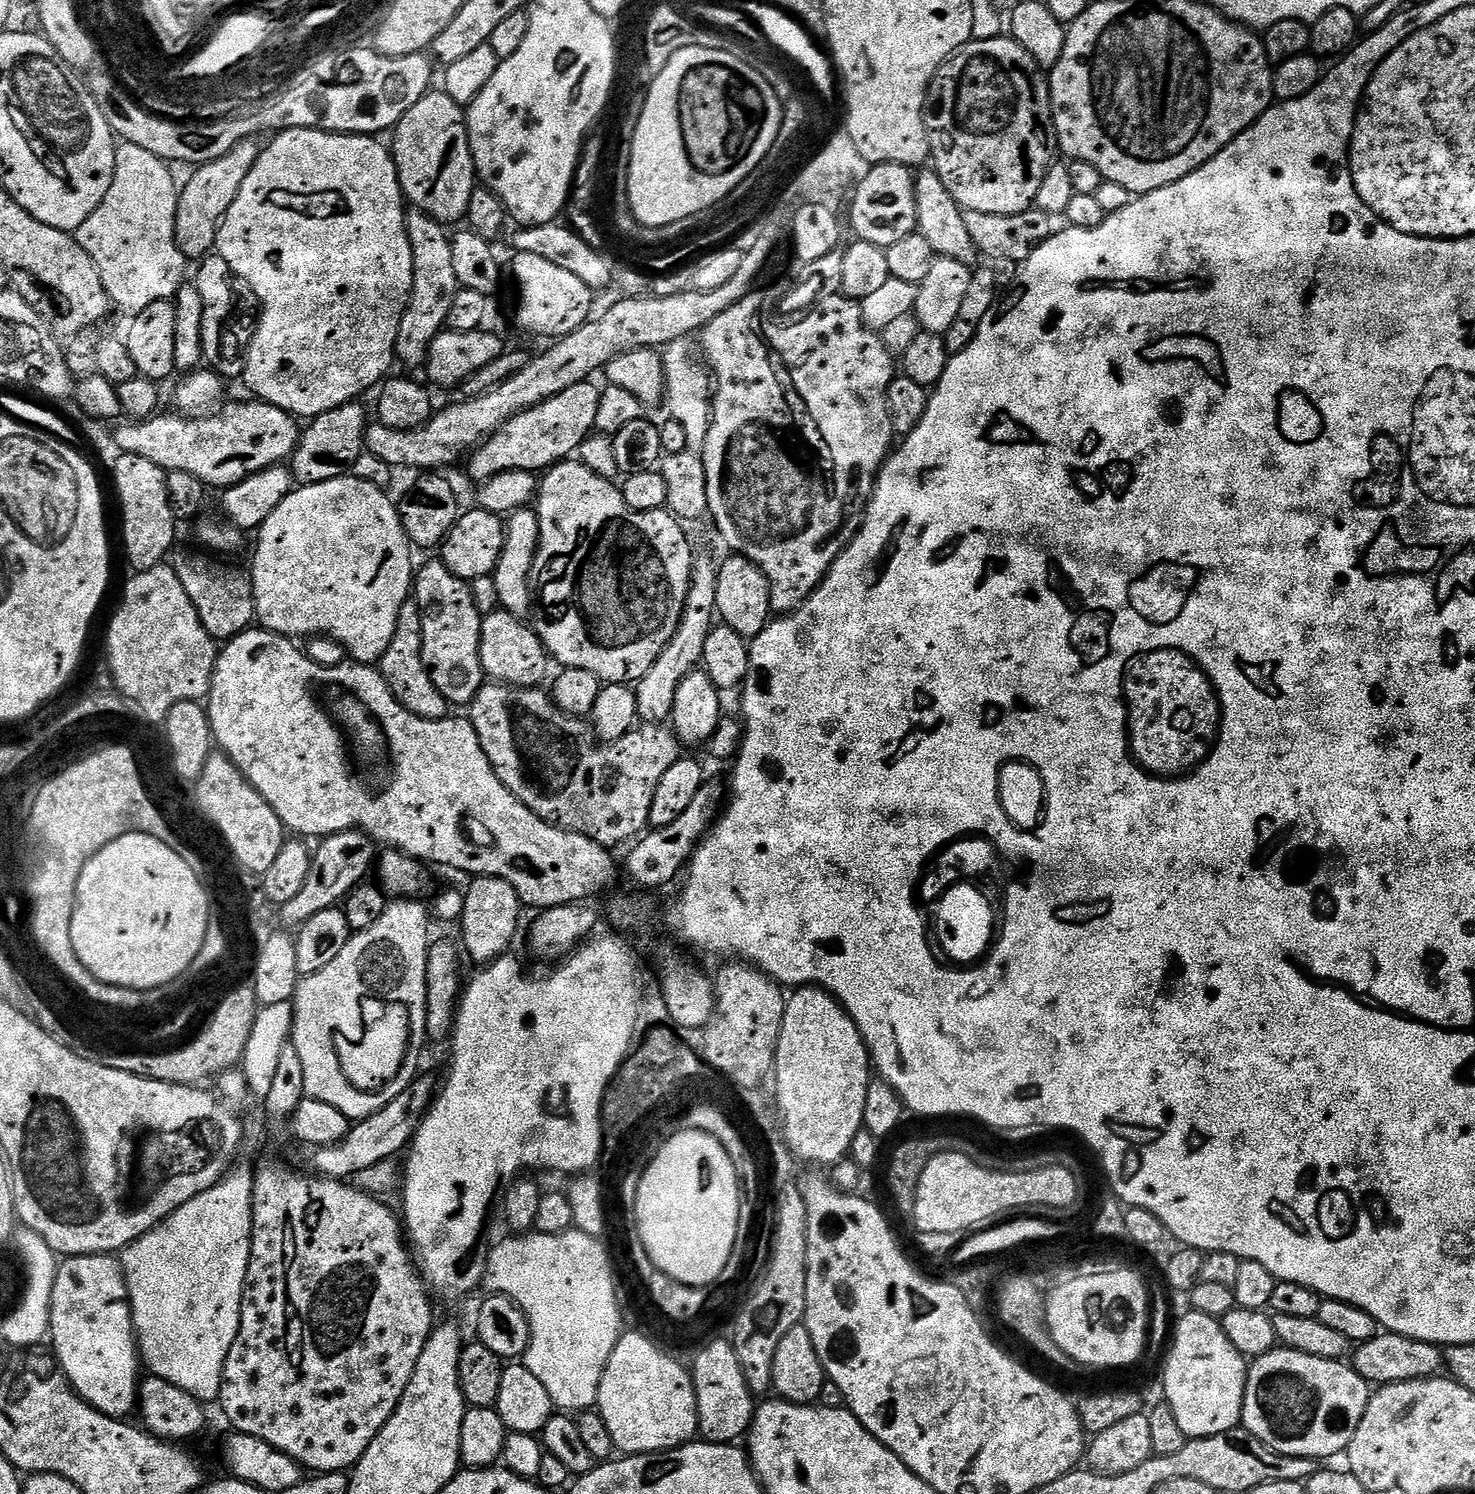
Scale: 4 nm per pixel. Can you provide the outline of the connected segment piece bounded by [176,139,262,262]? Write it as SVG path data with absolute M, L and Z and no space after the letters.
M255 139L243 140L230 150L230 154L222 154L209 164L199 165L193 171L190 182L179 189L176 218L176 240L181 252L189 261L196 262L209 255L216 247L216 235L224 215L230 210L234 198L238 198L238 190L242 190L242 182L246 182L246 174L254 170L254 162L258 162L262 148L256 145Z

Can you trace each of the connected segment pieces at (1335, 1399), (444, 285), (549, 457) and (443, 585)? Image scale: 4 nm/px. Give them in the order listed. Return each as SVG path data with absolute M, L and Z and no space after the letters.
M1277 1346L1266 1354L1255 1357L1248 1365L1244 1409L1240 1415L1242 1428L1278 1454L1324 1462L1327 1461L1327 1456L1336 1456L1339 1452L1340 1455L1347 1453L1366 1414L1369 1395L1368 1381L1360 1377L1356 1369L1347 1363L1314 1358L1298 1350Z
M414 207L407 209L406 219L412 251L412 293L398 326L396 360L408 368L416 368L427 361L434 338L445 331L450 306L454 306L454 298L460 293L461 286L458 274L454 274L454 250L449 229Z
M585 382L570 386L570 390L562 390L562 394L511 416L494 435L467 457L469 474L476 482L483 482L506 470L539 473L553 464L559 464L561 460L569 459L579 449L580 443L593 435L600 393L599 387L595 388L592 382Z
M443 559L428 560L415 573L414 599L422 614L422 658L430 678L434 678L434 686L438 686L449 705L471 705L486 677L480 661L482 614L474 606L469 581L455 576Z

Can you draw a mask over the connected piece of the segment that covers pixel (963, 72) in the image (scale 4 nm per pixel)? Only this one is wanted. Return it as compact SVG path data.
M1001 34L994 38L985 40L971 39L963 44L945 64L934 74L934 78L928 84L928 97L924 103L924 125L926 126L926 138L928 139L928 150L930 153L930 164L946 182L946 190L956 200L956 203L965 212L981 212L982 214L1022 214L1027 208L1036 203L1038 186L1042 186L1042 178L1046 178L1048 167L1054 162L1054 137L1056 128L1052 125L1052 89L1049 77L1045 69L1034 62L1034 58L1021 46L1018 41L1012 39L1011 35Z

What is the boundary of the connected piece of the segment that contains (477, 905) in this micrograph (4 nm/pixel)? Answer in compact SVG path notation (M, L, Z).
M478 876L467 881L468 889L463 889L462 895L464 898L464 905L462 906L462 910L460 911L460 918L458 921L458 927L460 927L460 940L459 943L462 945L463 951L466 953L468 951L468 956L470 959L476 963L476 966L487 966L492 963L492 961L496 960L500 956L505 955L509 951L508 948L512 944L512 939L516 936L516 931L520 928L520 911L522 911L522 905L520 899L518 898L518 894L514 890L514 886L510 886L510 882L502 882L502 878L490 878L489 876Z

